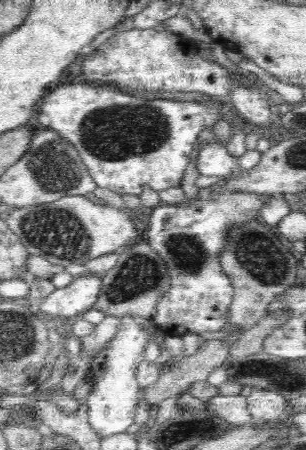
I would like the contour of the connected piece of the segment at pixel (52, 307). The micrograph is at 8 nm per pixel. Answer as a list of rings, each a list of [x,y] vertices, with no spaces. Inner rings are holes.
[[[101,273],[81,274],[67,285],[55,288],[40,304],[39,315],[71,321],[91,309],[97,301],[101,286]]]

